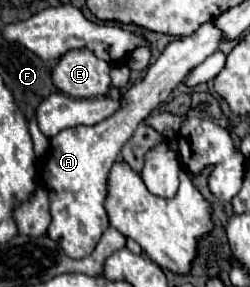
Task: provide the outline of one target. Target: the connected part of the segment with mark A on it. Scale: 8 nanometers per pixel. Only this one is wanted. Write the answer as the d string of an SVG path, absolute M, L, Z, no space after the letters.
M214 21L202 23L188 37L170 41L162 55L148 67L144 79L138 85L132 85L122 97L122 109L118 109L118 113L96 125L78 125L64 129L50 139L48 153L36 159L36 181L48 191L50 197L52 221L48 225L48 237L56 241L68 257L88 257L100 241L104 229L110 225L102 197L106 197L106 173L110 171L110 165L120 157L122 145L132 137L134 129L168 99L172 89L182 83L196 65L200 65L220 47L220 43L222 31Z

